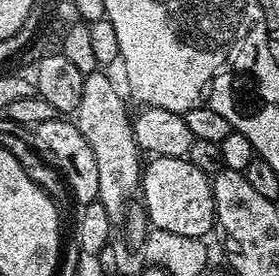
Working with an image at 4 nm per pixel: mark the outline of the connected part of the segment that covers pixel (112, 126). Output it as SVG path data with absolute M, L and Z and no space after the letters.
M96 69L85 75L84 93L80 96L80 104L74 111L72 120L80 128L84 140L88 140L92 153L96 155L96 169L100 176L97 202L104 204L111 227L118 228L128 217L128 207L131 205L129 204L130 194L139 193L144 169L144 154L136 144L132 110L126 107L127 99L124 94L122 99L117 84L106 74L109 73Z

